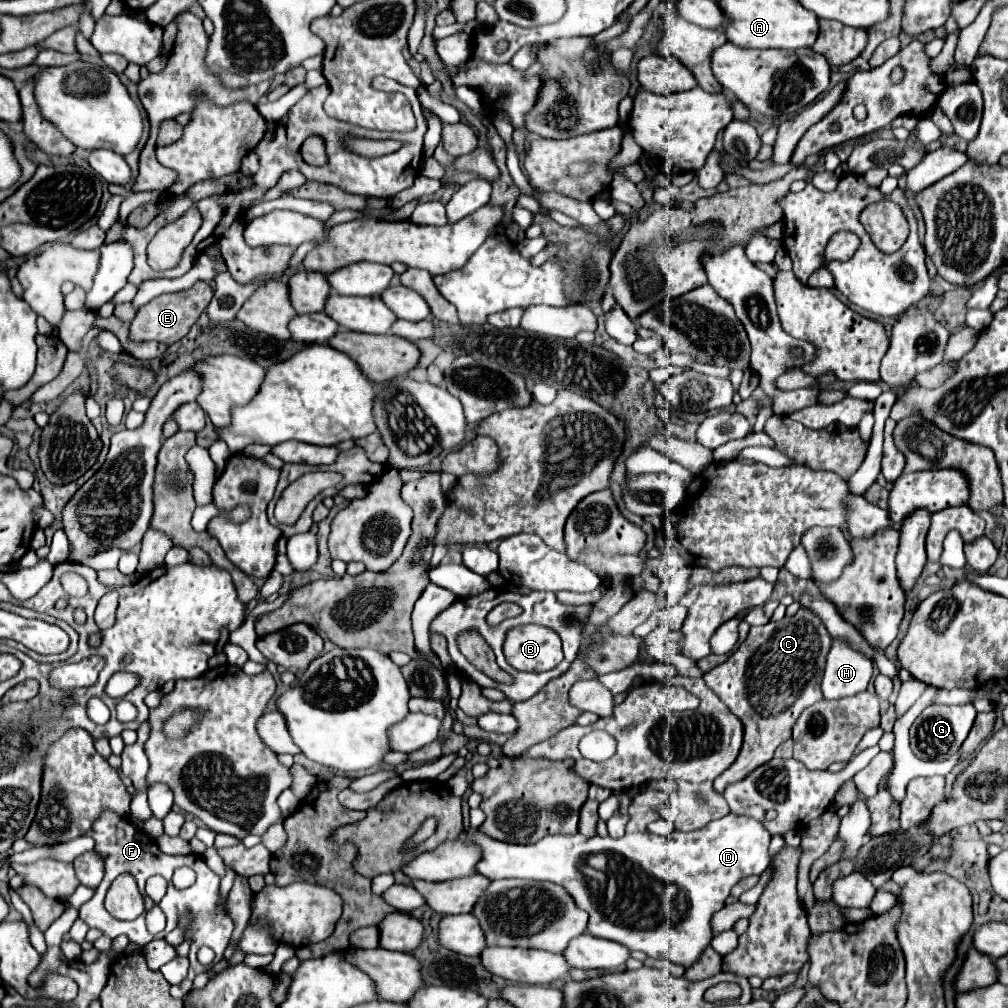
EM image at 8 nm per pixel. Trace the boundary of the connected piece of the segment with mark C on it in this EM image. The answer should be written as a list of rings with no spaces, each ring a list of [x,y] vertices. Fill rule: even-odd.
[[[800,608],[792,618],[784,616],[766,626],[752,626],[748,638],[730,658],[704,674],[708,688],[736,714],[744,724],[744,744],[738,760],[716,778],[714,788],[722,792],[730,782],[738,782],[754,768],[772,760],[774,750],[792,736],[792,728],[808,706],[822,700],[820,680],[826,664],[826,652],[832,638],[824,624],[808,610]]]

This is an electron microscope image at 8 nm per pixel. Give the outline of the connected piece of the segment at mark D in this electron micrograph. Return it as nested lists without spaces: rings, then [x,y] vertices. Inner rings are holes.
[[[732,812],[696,832],[674,832],[670,838],[650,832],[626,834],[618,840],[610,836],[594,836],[590,840],[582,834],[556,834],[536,844],[518,846],[494,840],[482,832],[472,832],[466,842],[476,844],[482,852],[476,868],[482,876],[490,880],[524,878],[560,884],[570,892],[578,908],[588,912],[588,934],[614,940],[628,950],[642,950],[652,958],[668,958],[686,968],[710,944],[710,918],[724,908],[730,888],[746,876],[760,876],[772,860],[768,854],[770,832],[766,832],[762,822]],[[598,852],[620,856],[620,874],[614,880],[616,892],[610,892],[608,886],[600,888],[600,884],[582,872],[580,864]]]

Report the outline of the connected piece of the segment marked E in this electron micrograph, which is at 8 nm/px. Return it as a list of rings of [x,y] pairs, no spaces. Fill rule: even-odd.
[[[198,280],[190,290],[182,290],[178,294],[162,294],[158,298],[154,298],[152,302],[138,308],[138,314],[130,326],[130,338],[136,342],[156,340],[166,346],[178,342],[180,338],[184,338],[190,332],[194,322],[200,318],[204,308],[210,304],[212,296],[214,296],[214,292],[212,292],[210,284]]]

